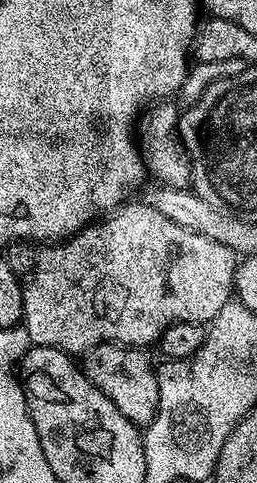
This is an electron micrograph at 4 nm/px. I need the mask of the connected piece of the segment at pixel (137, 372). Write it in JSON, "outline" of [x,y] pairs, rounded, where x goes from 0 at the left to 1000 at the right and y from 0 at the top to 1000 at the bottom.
{"outline":[[[393,708],[315,735],[311,756],[319,772],[350,785],[354,795],[389,803],[451,845],[494,870],[529,884],[564,886],[607,861],[623,803],[603,752],[584,752],[584,741],[564,723],[533,716],[467,716],[451,708]]]}

